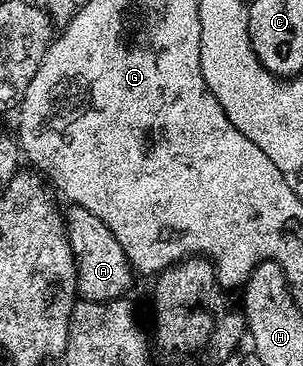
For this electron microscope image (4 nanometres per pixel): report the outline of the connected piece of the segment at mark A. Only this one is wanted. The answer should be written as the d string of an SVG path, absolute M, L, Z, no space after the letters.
M70 205L68 209L64 211L65 231L69 233L71 250L77 260L78 295L86 302L110 302L126 297L129 291L125 290L132 288L135 271L123 244L119 244L115 232L111 232L99 216L87 212L87 208Z

